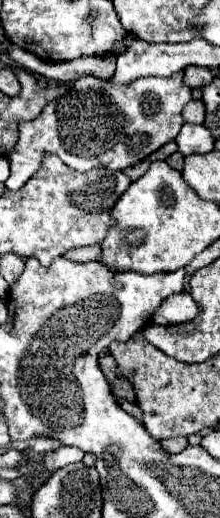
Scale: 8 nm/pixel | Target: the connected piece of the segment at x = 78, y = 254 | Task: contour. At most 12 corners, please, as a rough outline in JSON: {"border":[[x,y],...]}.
{"border":[[99,245],[77,247],[65,253],[67,259],[83,261],[99,261],[101,247]]}

